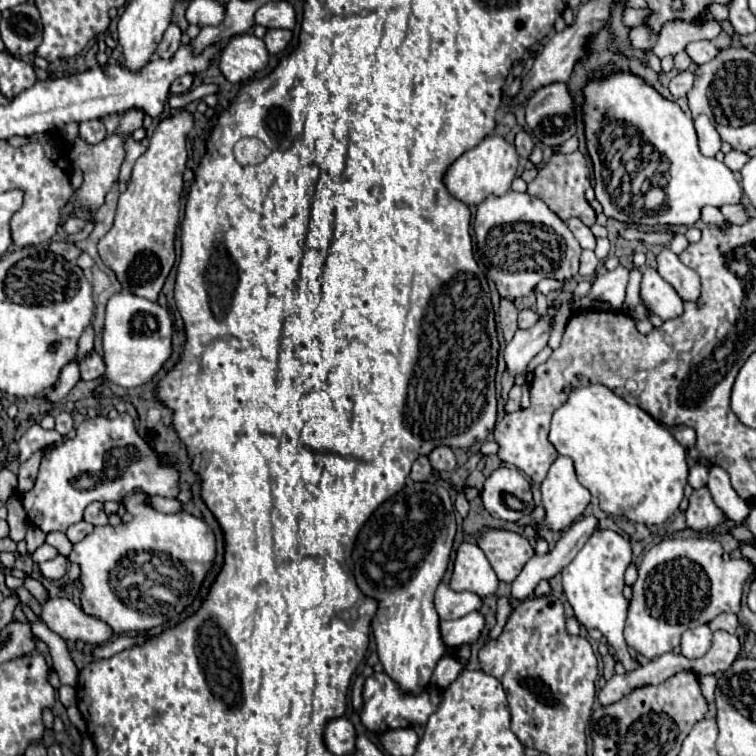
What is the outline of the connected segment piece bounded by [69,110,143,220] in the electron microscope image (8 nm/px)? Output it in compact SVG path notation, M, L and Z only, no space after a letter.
M129 110L123 114L121 118L121 128L117 134L113 136L107 136L103 142L95 144L95 146L89 146L85 144L83 140L71 140L69 142L69 160L75 168L81 168L83 170L83 186L79 188L79 194L77 194L77 200L75 200L75 214L83 220L87 220L87 212L95 212L103 200L105 200L105 194L109 192L109 188L117 182L117 176L119 176L119 168L123 164L123 158L125 158L125 148L123 148L123 142L125 142L125 136L129 136L131 132L135 132L137 128L143 126L143 112L139 110Z

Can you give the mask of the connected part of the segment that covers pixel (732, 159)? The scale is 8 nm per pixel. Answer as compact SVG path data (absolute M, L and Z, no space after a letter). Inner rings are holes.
M731 150L729 154L725 154L725 166L727 168L731 168L733 172L737 172L737 170L741 170L743 168L743 164L749 160L749 156L745 154L745 152L735 152L735 150Z

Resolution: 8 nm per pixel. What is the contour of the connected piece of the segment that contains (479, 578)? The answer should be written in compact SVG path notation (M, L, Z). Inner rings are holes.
M463 542L454 560L451 584L453 590L469 590L479 598L489 598L497 592L499 580L485 554L471 542Z

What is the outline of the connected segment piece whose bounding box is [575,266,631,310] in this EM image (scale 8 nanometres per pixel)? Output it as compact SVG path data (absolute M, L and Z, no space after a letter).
M617 266L615 270L611 272L605 272L603 276L597 276L589 294L575 302L575 308L577 310L585 310L585 308L591 308L591 300L593 298L599 298L607 304L611 304L613 310L621 310L623 306L623 300L625 300L625 288L627 288L627 280L629 280L629 268L625 266Z

